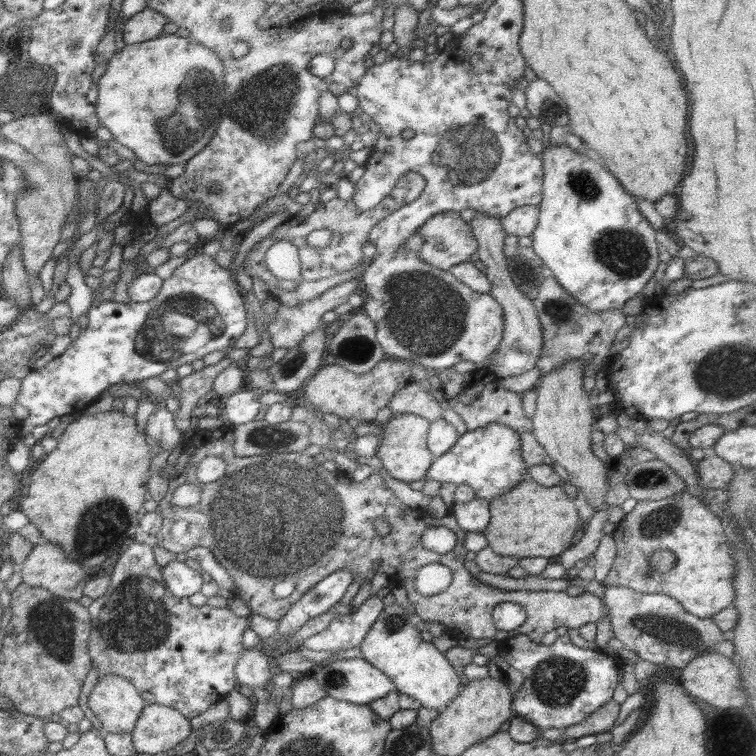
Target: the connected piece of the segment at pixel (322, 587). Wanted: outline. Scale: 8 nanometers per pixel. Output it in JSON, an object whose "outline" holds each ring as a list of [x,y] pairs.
{"outline":[[[338,570],[326,576],[290,607],[290,610],[279,620],[280,624],[276,632],[282,636],[291,635],[314,617],[330,611],[334,604],[341,602],[352,582],[350,570]]]}

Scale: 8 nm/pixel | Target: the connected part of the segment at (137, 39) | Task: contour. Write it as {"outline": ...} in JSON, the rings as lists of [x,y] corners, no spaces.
{"outline":[[[149,7],[137,13],[125,21],[122,36],[126,45],[154,40],[164,35],[163,28],[169,22],[166,17]]]}

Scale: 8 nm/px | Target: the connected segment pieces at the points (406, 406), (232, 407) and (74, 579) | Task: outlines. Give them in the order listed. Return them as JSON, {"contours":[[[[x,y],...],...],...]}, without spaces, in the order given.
{"contours":[[[[418,382],[408,383],[397,390],[391,398],[389,408],[394,415],[415,414],[430,422],[442,416],[442,409],[436,397],[426,392]]],[[[245,387],[222,400],[223,416],[227,418],[229,426],[246,424],[254,420],[263,408],[258,400],[259,393]]],[[[42,541],[37,545],[33,545],[31,553],[21,566],[22,584],[26,584],[30,588],[44,588],[50,594],[60,598],[77,601],[84,595],[87,582],[84,568],[77,560],[70,558],[58,543]]]]}

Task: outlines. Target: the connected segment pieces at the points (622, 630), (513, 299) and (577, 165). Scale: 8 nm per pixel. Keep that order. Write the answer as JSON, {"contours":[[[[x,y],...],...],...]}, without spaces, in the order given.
{"contours":[[[[624,586],[605,587],[603,602],[609,610],[615,637],[648,662],[683,669],[696,655],[714,651],[714,644],[734,638],[733,630],[724,632],[713,618],[700,618],[686,612],[678,600],[666,594],[644,594]]],[[[476,211],[476,215],[469,221],[472,232],[478,240],[478,256],[486,266],[486,276],[490,279],[489,294],[494,297],[503,308],[504,330],[503,337],[493,354],[494,361],[487,368],[495,372],[500,378],[518,376],[537,367],[543,353],[544,333],[533,299],[528,298],[518,288],[507,267],[507,257],[504,255],[504,232],[500,217]]],[[[548,143],[544,146],[540,154],[543,162],[544,180],[543,180],[543,199],[540,201],[539,221],[532,236],[534,237],[533,250],[542,260],[545,271],[553,274],[556,280],[572,295],[576,297],[581,305],[587,306],[590,310],[604,312],[609,308],[618,307],[630,298],[634,298],[646,283],[654,276],[660,260],[658,259],[661,250],[660,244],[656,242],[657,230],[650,225],[650,222],[638,211],[638,203],[636,197],[628,194],[624,187],[618,182],[615,176],[606,168],[602,167],[598,162],[589,158],[586,154],[579,153],[573,148],[558,143]]]]}

